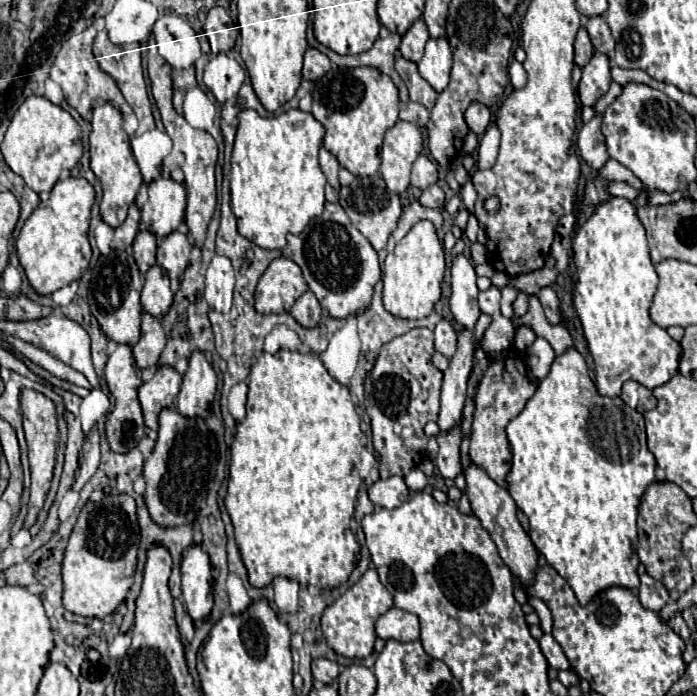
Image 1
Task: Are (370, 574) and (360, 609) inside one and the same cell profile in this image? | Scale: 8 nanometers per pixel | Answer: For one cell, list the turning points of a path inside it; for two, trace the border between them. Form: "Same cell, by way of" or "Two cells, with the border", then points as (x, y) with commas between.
Same cell, by way of (359, 608)

